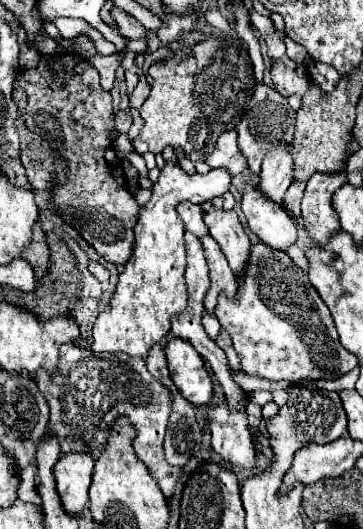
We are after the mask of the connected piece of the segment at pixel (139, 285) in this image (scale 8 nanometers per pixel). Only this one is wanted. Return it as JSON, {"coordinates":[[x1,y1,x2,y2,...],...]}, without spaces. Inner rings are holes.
{"coordinates":[[167,162,159,180,153,186,151,200,141,208,135,226,135,250,125,270,119,274,117,290,109,306,93,324,93,352,125,352,135,358,147,358,153,344,163,344,171,334,171,320,187,308,185,290,185,246,183,224,175,206,183,200,207,202,223,196,231,186,233,176,223,168,207,174,185,174,179,166]]}

